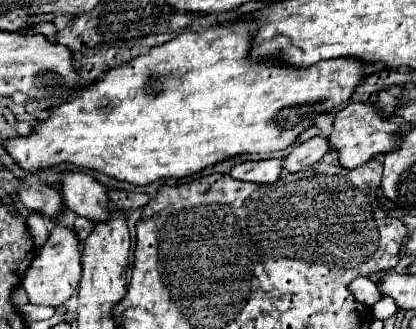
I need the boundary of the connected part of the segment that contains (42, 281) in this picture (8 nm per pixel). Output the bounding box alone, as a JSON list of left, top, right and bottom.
[22,222,82,308]

